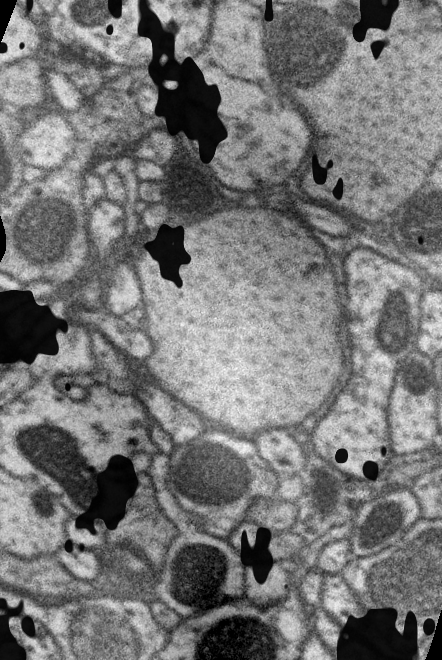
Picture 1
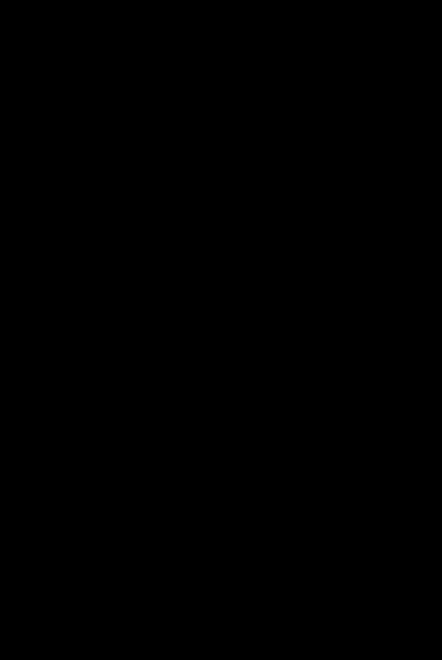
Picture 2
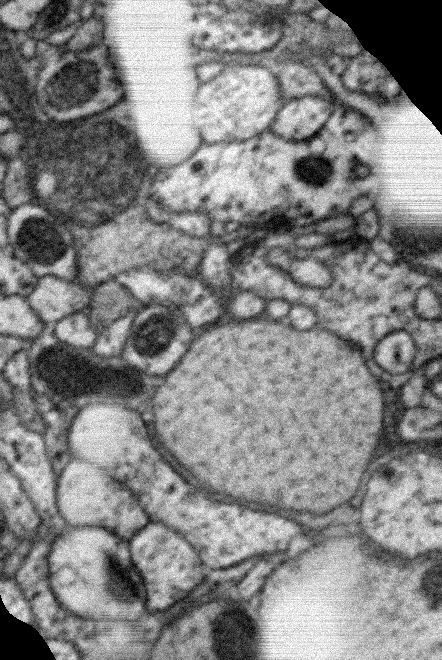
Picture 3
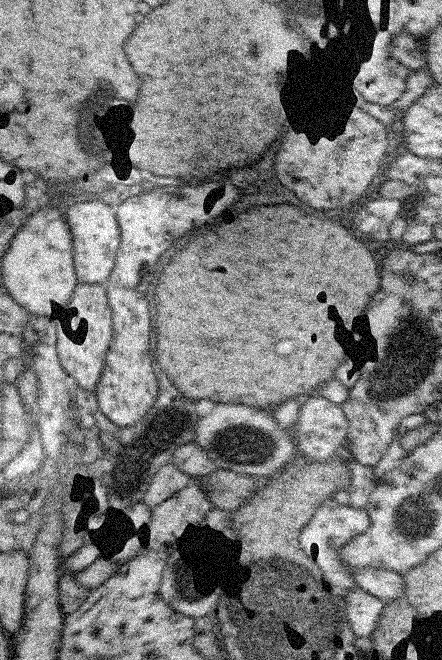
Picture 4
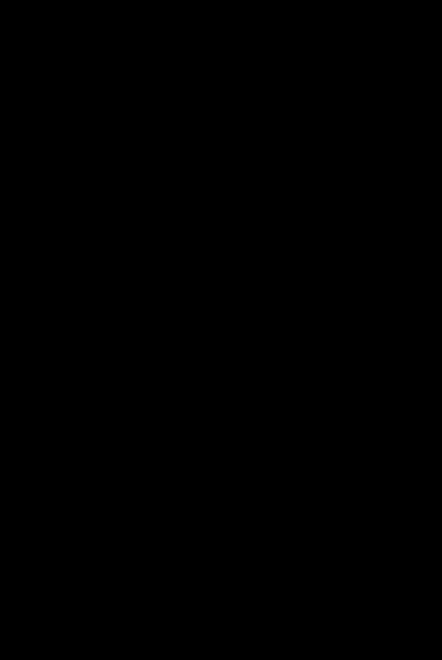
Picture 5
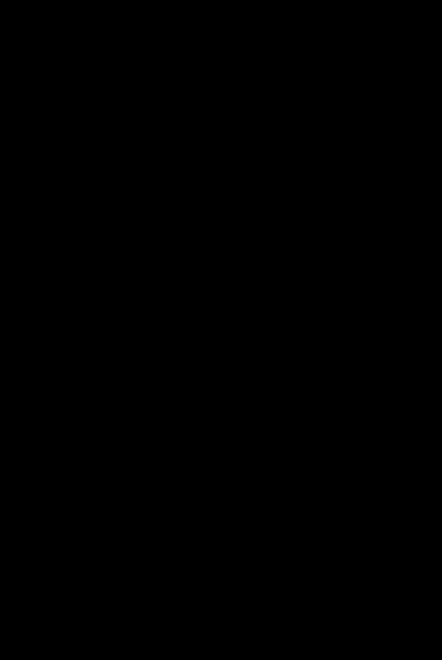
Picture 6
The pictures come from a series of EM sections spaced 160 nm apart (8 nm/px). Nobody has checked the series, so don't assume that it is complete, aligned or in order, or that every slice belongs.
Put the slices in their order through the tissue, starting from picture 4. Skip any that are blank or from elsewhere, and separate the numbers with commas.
4, 3, 1

